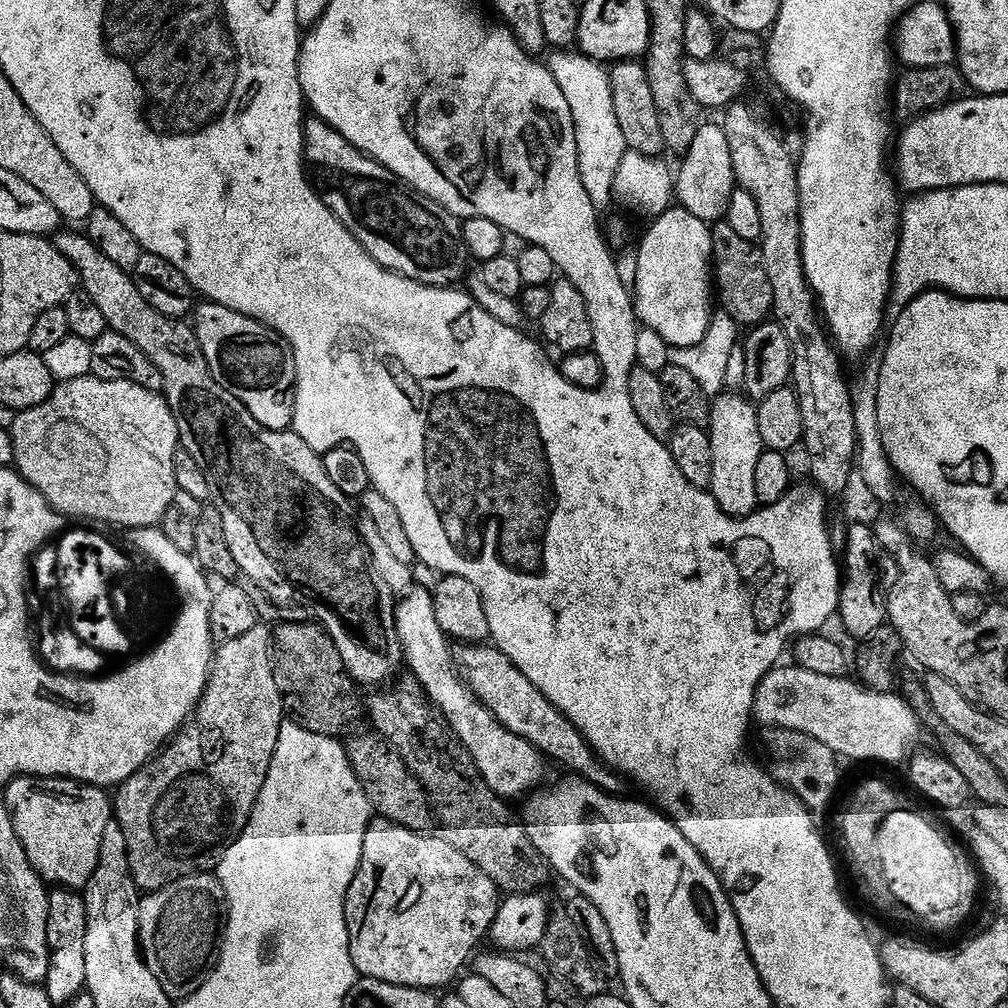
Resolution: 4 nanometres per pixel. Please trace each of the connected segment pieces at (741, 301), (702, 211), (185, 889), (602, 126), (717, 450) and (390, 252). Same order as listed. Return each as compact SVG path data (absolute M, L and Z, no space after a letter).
M726 222L712 228L712 263L714 292L720 295L719 307L741 326L763 324L773 315L772 287L766 278L766 266L757 245L746 242Z
M703 123L690 150L683 155L682 166L674 178L674 196L679 207L694 218L707 224L721 221L729 206L730 194L736 187L733 159L730 158L729 142L721 125Z
M208 870L182 877L141 899L140 950L144 965L171 1000L183 1002L202 990L220 961L227 925L226 890L222 890L219 876Z
M556 50L546 60L548 69L554 74L554 82L562 86L566 102L570 102L570 114L576 127L576 153L582 174L582 186L598 212L604 212L612 200L604 194L601 198L596 191L604 188L610 194L613 190L614 174L618 172L618 162L629 151L628 143L622 138L622 126L618 126L618 114L614 114L614 98L610 94L610 75L603 63L588 59L574 50Z
M740 394L715 397L710 404L710 423L706 431L714 454L712 497L728 516L751 516L758 508L758 494L754 494L754 469L758 466L758 458L766 450L758 434L756 404Z
M305 119L304 162L317 196L374 262L428 288L451 288L469 275L463 223L356 148L326 121Z

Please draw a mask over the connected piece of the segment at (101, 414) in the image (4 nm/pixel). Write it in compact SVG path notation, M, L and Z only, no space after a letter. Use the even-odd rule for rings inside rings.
M83 376L77 380L66 380L57 383L55 390L50 394L42 406L34 406L25 412L17 412L16 420L10 429L13 442L13 465L22 479L34 488L46 500L51 508L55 508L61 517L77 516L80 522L95 522L97 525L118 524L119 529L155 528L161 523L169 507L175 502L177 492L174 470L176 469L176 453L181 451L178 422L164 400L163 395L151 392L134 382L121 380L99 380L96 376Z

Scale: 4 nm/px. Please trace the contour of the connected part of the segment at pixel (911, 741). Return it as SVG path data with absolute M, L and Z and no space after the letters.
M795 666L784 667L773 668L756 687L756 701L752 710L757 725L764 724L765 729L785 728L791 732L806 734L822 742L822 746L834 750L837 757L845 761L877 760L880 764L896 764L899 760L907 761L917 751L916 739L920 736L920 720L908 700L904 701L892 692L873 692L852 678L825 678L822 674L810 674L810 670Z

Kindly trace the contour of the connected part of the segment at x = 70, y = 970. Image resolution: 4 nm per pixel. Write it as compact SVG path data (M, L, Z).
M52 890L48 894L48 921L46 922L46 938L48 939L48 949L52 957L50 958L50 970L44 979L44 989L46 994L50 994L50 1002L54 1002L58 1006L67 1006L71 1000L78 998L78 994L85 991L88 986L88 979L86 978L86 902L83 895L76 890Z

